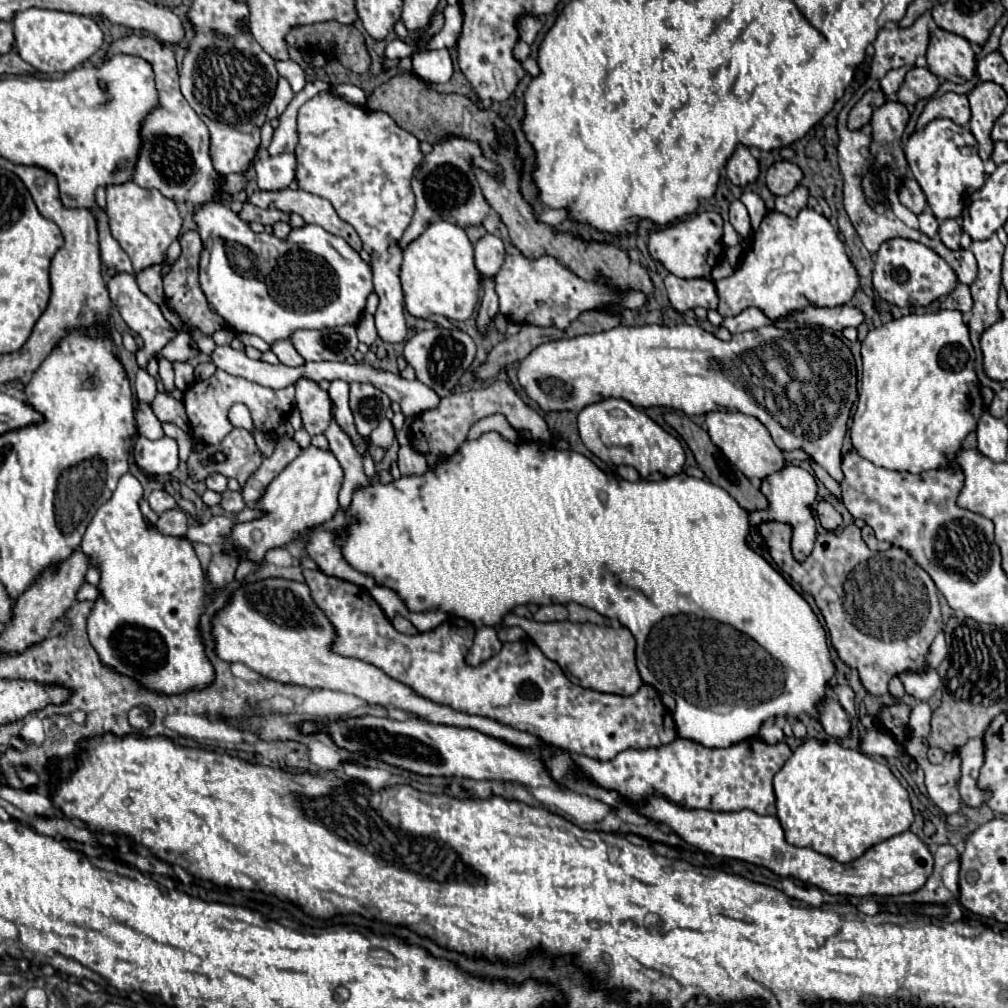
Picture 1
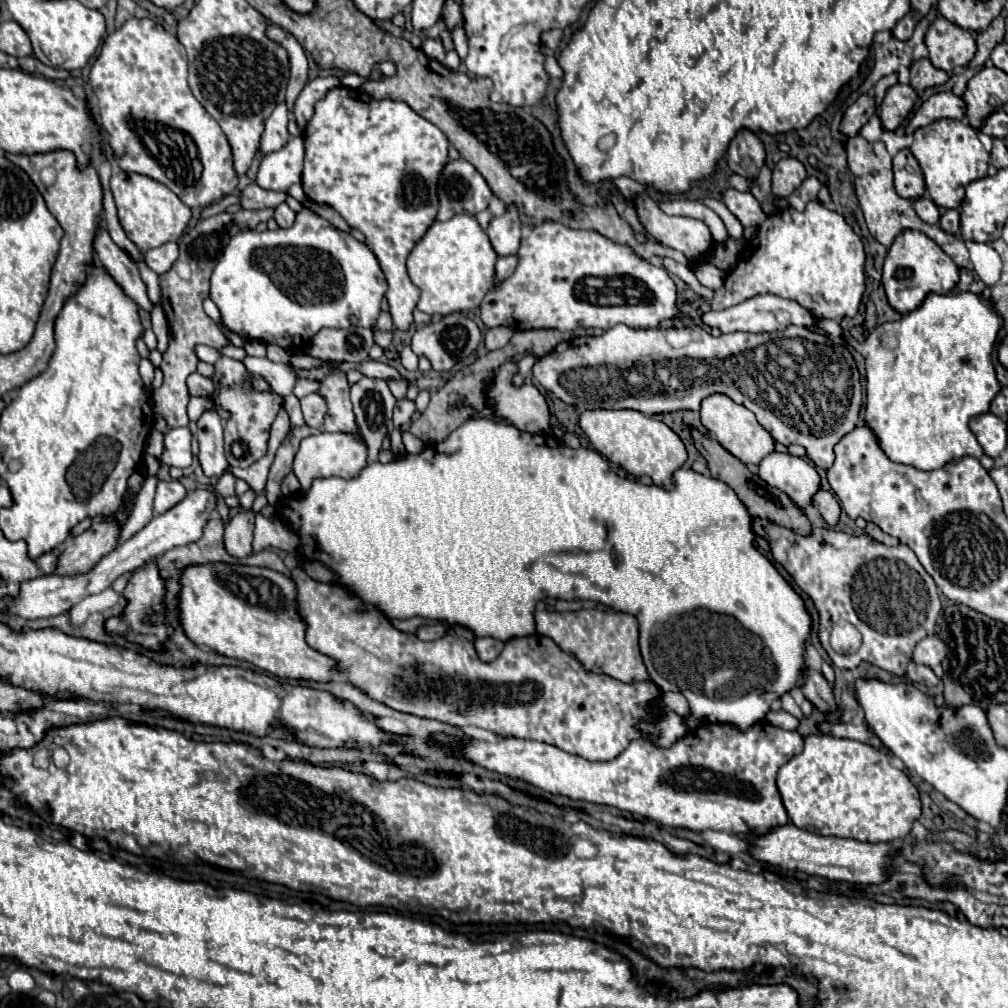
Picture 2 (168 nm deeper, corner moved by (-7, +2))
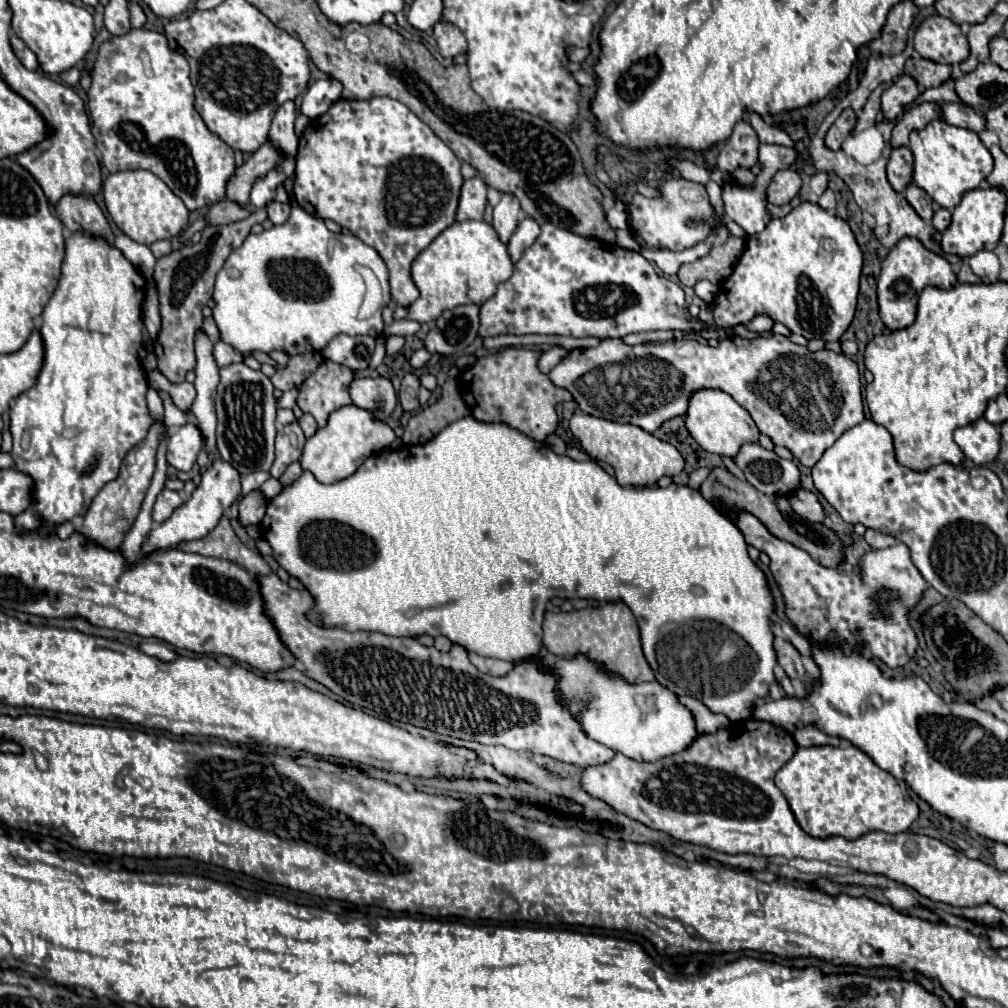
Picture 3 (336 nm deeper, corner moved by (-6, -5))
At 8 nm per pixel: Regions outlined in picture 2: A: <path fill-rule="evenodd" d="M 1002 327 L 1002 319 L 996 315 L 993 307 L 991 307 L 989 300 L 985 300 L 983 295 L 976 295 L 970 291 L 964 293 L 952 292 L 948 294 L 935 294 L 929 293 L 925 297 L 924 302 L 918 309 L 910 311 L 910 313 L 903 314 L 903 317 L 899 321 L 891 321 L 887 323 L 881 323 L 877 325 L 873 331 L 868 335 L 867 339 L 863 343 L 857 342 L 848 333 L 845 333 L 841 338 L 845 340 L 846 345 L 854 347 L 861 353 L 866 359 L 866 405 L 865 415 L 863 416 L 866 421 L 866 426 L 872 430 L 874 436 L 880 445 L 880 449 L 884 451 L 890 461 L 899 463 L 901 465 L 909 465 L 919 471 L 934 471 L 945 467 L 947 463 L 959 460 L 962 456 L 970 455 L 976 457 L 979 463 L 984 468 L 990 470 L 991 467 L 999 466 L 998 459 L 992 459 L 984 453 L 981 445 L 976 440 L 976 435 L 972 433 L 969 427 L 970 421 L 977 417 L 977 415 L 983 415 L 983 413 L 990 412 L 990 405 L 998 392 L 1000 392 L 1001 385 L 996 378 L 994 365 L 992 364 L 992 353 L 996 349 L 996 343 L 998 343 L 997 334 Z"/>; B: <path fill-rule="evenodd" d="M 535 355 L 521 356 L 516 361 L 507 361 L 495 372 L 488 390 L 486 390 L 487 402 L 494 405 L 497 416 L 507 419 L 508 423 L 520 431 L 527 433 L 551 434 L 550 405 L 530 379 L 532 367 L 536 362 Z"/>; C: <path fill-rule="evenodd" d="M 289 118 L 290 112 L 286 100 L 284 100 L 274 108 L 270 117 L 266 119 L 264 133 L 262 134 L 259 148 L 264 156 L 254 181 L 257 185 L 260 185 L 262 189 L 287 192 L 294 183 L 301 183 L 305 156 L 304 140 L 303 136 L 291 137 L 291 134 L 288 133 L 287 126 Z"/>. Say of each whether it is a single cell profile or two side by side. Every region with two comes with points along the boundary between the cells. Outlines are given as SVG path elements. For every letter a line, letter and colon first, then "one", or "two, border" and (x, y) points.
A: one
B: two, border (516, 361), (516, 370), (510, 381), (514, 385), (519, 386), (528, 379)
C: two, border (291, 137), (278, 150), (264, 154)

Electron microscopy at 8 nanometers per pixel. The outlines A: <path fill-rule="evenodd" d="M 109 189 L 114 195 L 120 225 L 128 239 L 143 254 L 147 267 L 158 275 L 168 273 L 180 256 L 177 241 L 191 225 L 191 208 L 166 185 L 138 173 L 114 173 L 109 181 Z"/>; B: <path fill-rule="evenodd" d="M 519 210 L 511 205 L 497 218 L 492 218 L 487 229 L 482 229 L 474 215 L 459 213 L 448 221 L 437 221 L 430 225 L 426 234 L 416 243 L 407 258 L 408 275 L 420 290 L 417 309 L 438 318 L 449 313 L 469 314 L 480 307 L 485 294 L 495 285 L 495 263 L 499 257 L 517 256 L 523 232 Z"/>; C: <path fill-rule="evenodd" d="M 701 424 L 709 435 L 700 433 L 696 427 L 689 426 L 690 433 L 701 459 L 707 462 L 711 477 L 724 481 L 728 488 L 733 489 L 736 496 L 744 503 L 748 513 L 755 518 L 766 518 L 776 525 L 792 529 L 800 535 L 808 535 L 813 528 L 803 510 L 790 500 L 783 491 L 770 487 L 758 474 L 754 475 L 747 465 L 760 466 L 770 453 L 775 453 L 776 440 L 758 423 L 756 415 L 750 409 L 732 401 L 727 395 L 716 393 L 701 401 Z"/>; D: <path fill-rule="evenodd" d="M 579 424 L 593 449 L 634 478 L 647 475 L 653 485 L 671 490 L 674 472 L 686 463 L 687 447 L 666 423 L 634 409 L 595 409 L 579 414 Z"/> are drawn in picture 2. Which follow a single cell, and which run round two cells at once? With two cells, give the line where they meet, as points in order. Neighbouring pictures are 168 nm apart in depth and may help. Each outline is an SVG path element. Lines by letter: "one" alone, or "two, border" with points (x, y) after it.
A: two, border (176, 242), (164, 242), (150, 248), (143, 254)
B: two, border (485, 230), (491, 247), (499, 255)
C: two, border (709, 435), (714, 437), (746, 465)
D: one

